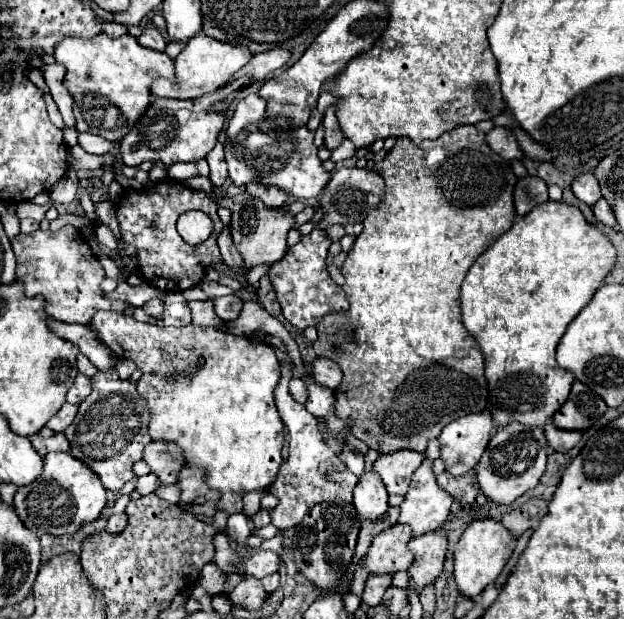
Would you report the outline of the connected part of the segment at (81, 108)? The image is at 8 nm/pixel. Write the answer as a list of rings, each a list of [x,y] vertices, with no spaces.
[[[101,32],[95,38],[63,38],[53,48],[53,58],[65,66],[63,86],[73,96],[77,130],[99,134],[111,142],[121,140],[131,128],[131,122],[151,102],[149,86],[153,78],[173,78],[173,60],[165,52],[141,46],[131,34],[111,38]]]

